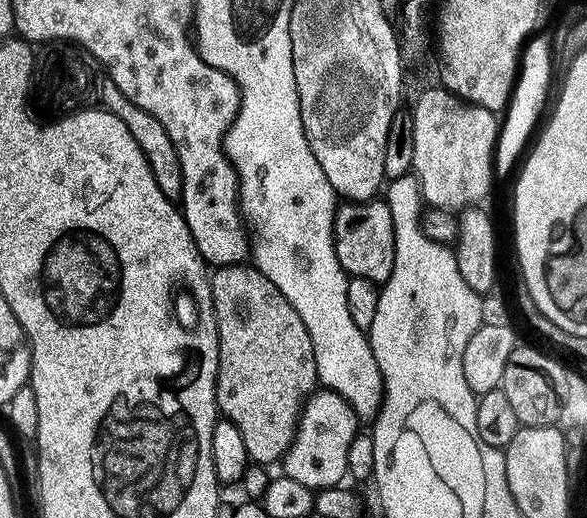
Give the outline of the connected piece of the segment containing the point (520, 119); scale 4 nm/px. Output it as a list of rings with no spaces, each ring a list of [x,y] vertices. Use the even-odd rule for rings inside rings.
[[[530,39],[523,49],[523,63],[519,68],[519,79],[516,81],[507,111],[504,113],[505,120],[503,116],[503,123],[499,128],[495,149],[495,172],[498,177],[507,175],[512,170],[513,163],[515,163],[515,168],[519,157],[526,151],[538,127],[537,119],[540,118],[541,111],[545,108],[545,91],[549,88],[549,44],[545,40],[537,39]],[[529,135],[531,135],[530,140]],[[525,143],[527,143],[526,148]],[[517,155],[519,155],[518,160]]]

